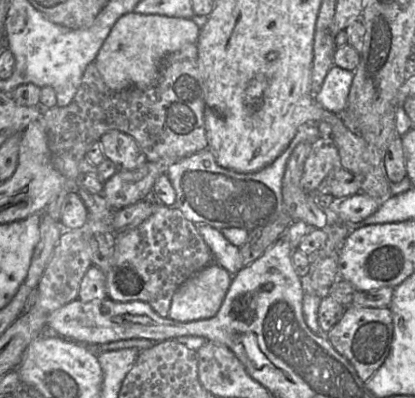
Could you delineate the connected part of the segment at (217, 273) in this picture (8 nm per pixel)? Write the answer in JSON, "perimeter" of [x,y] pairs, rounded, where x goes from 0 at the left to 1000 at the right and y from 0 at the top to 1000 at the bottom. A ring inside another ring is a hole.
{"perimeter":[[[518,658],[451,701],[414,746],[405,799],[429,809],[504,802],[523,789],[561,693]]]}

